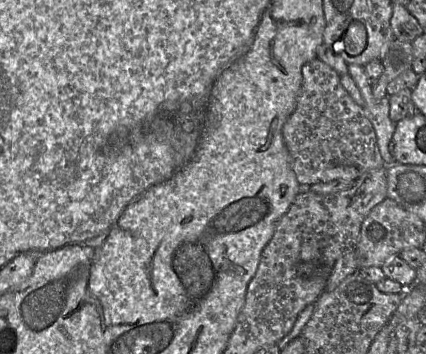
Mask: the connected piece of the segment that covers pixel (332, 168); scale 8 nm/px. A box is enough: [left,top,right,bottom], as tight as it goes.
[282,58,386,189]

